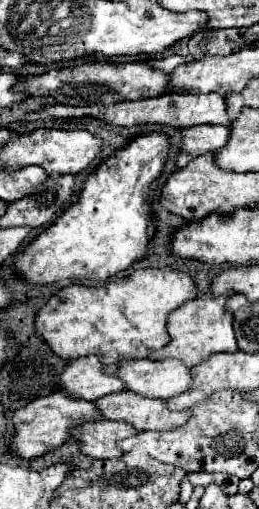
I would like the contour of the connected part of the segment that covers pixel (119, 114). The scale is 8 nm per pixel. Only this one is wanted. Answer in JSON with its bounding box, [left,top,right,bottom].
[44,92,230,126]

